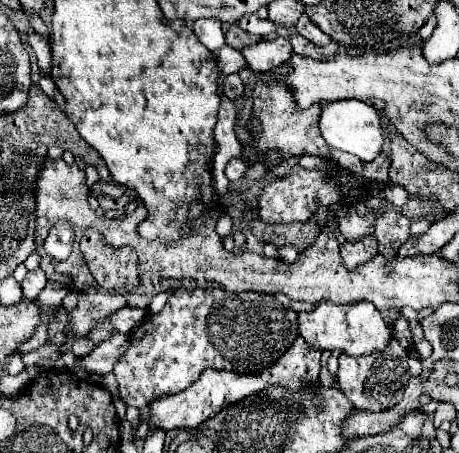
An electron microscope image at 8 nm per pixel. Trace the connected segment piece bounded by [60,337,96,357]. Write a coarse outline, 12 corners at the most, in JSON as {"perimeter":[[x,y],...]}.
{"perimeter":[[72,339],[60,349],[72,347],[78,357],[88,355],[96,347],[92,339]]}

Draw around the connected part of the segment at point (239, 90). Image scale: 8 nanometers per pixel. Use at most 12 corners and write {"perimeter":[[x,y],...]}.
{"perimeter":[[228,75],[224,93],[231,101],[244,96],[238,75]]}

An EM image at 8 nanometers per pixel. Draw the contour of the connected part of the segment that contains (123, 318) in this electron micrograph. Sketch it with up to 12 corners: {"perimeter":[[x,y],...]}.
{"perimeter":[[124,307],[110,315],[120,333],[132,333],[142,323],[146,309]]}

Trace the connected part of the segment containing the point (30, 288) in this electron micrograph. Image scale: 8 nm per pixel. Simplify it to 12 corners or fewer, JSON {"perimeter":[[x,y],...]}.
{"perimeter":[[40,267],[28,271],[22,281],[22,295],[36,299],[46,285]]}

